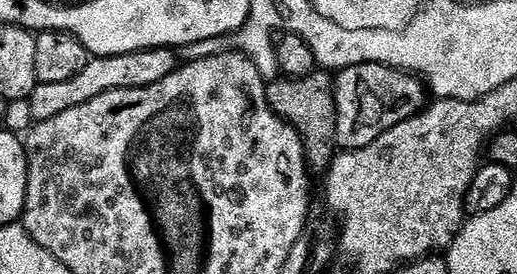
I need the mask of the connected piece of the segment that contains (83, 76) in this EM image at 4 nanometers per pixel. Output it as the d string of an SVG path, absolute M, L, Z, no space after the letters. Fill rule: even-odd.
M151 47L148 51L134 51L120 55L100 55L92 57L69 81L57 81L53 85L36 83L29 106L31 106L32 120L35 123L44 123L57 113L65 113L65 109L77 109L77 105L85 105L85 101L93 101L93 97L101 97L110 91L121 89L141 89L149 85L157 85L157 81L165 81L180 66L176 52L169 47Z

